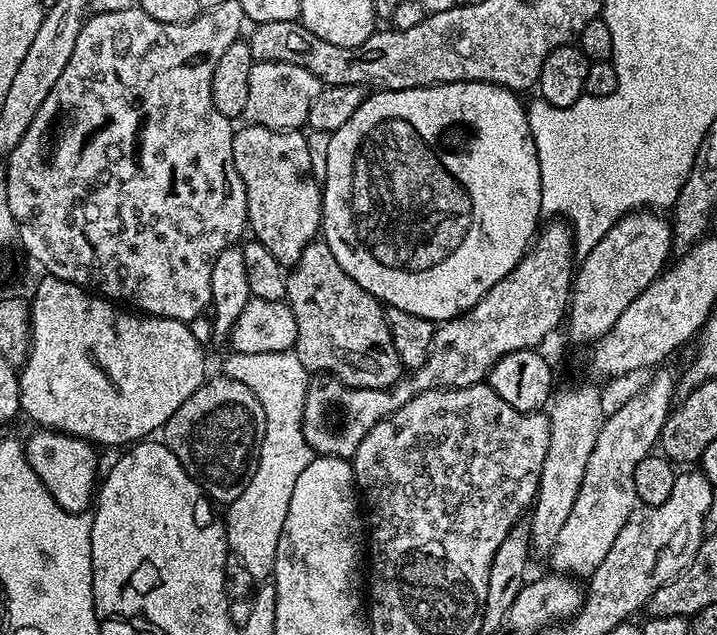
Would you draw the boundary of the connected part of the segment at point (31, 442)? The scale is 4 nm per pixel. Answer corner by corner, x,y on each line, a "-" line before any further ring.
36,430
36,433
26,440
26,451
34,474
42,478
46,490
50,490
58,506
62,506
67,512
77,514
89,511
94,500
94,489
98,484
97,449
89,441
82,440
78,436
68,436
65,432

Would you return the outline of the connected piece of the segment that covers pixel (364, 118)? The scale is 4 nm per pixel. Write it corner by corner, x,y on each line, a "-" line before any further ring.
473,80
431,84
429,88
393,92
376,90
365,95
362,106
358,106
358,110
354,110
354,114
346,118
345,124
338,131
327,137
328,149
324,152
322,240
324,236
335,264
342,266
342,270
350,274
350,278
354,278
358,286
362,286
362,290
375,296
388,308
406,310
406,314
418,314
418,318
433,322
453,320
460,313
470,311
495,284
502,282
502,278
506,278
506,274
514,270
514,266
518,266
518,262
533,243
542,220
542,180
538,154
528,125
528,113
522,100
520,104
520,99
511,88

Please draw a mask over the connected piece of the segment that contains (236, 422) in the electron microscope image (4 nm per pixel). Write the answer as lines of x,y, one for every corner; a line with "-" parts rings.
217,374
216,377
205,379
204,383
170,414
170,418
165,422
162,429
162,443
172,451
182,462
182,466
191,476
200,483
200,487
208,493
213,501
221,500
224,506
232,503
242,490
254,478
254,470
260,461
260,449
264,447
264,411
254,398
254,394
242,382
234,382
234,378
223,374

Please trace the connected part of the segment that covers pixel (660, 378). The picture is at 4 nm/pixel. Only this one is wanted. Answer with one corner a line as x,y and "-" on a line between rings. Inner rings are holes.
656,370
648,380
648,385
641,392
636,392
616,413
609,415
604,421
602,430
598,434
598,442
594,442
594,451
590,453
590,462
586,462
586,474
582,474
582,486
578,490
578,498
574,498
574,506
570,509
570,515
558,534
558,542
554,542
550,559
552,559
551,571
556,574
563,574
569,578
590,578
594,570
610,554
610,546
614,546
614,538
618,538
618,530
626,526
630,514
636,511
638,501
634,490
634,466
642,462
657,447
660,439
660,431
666,422
670,407
673,405
672,391
675,393
678,388
677,381
672,380
668,372

